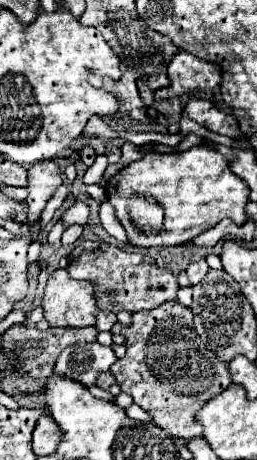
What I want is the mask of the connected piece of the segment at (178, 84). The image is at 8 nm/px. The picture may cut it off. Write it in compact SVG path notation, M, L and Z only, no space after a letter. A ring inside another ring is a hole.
M178 51L172 63L168 65L168 77L170 77L170 87L158 89L154 93L156 101L180 97L192 91L214 89L222 81L222 69L214 63L200 61L198 57L192 57L190 53Z

